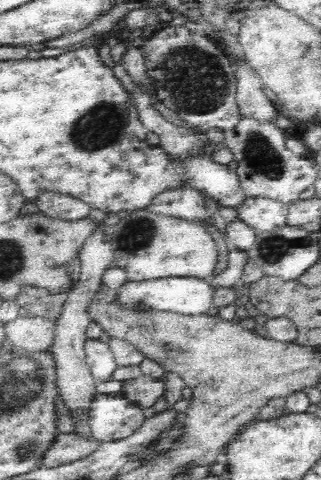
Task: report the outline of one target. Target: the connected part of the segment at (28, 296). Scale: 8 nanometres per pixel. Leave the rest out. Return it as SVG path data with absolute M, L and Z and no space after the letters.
M22 288L16 304L19 309L24 308L28 316L44 317L56 321L64 312L66 294L48 294L39 288Z

